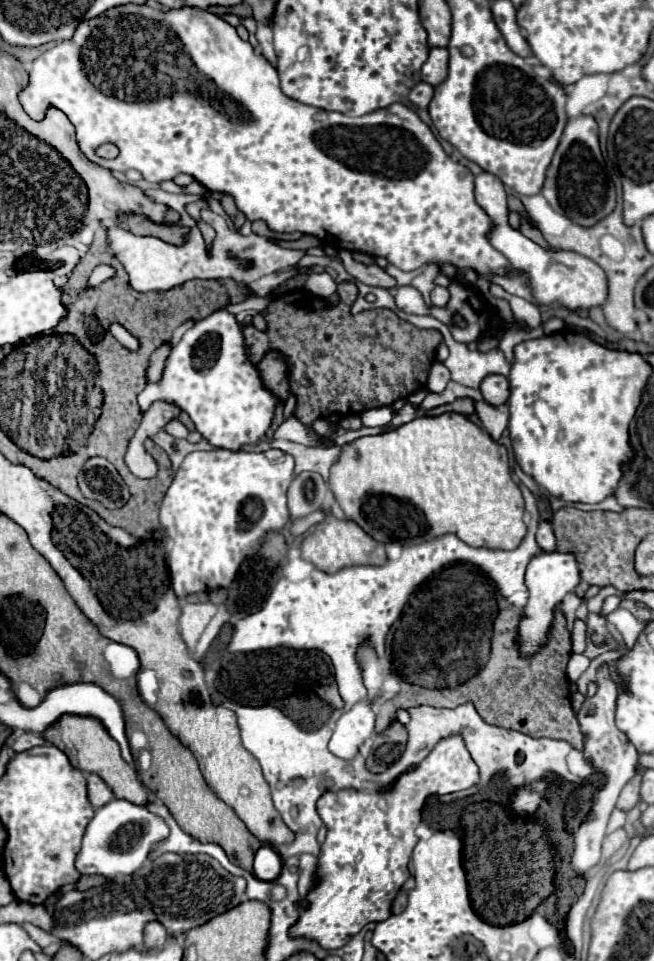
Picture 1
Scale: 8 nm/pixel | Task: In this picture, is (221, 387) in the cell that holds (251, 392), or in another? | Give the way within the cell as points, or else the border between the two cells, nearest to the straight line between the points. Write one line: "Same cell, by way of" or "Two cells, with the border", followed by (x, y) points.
Same cell, by way of (227, 400)

